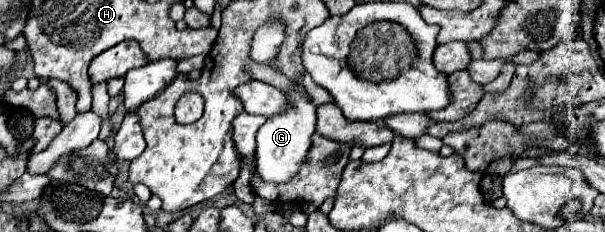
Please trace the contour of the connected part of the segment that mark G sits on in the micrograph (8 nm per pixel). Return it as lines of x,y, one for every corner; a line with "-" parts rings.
288,89
286,99
290,107
282,113
276,113
266,119
266,123
258,129
258,149
256,149
256,161
258,161
258,175
266,183
286,183
290,181
298,169
302,167
302,161
310,149
310,137
314,135
316,127
316,113
314,105
304,97
302,91

